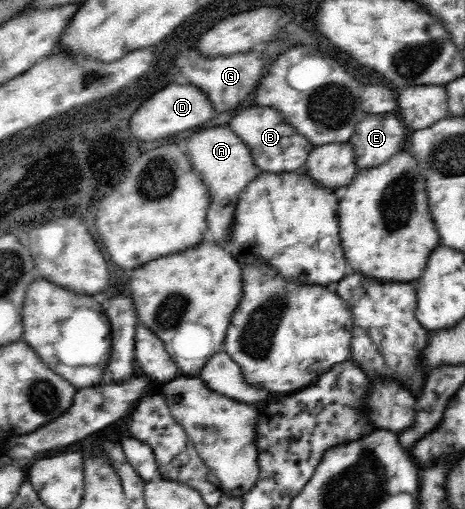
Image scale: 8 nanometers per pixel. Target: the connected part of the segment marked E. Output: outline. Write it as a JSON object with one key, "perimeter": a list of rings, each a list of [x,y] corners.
{"perimeter":[[[396,112],[365,113],[350,140],[357,154],[357,170],[378,166],[399,150],[406,134],[404,126]]]}

